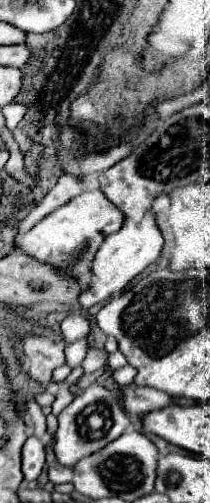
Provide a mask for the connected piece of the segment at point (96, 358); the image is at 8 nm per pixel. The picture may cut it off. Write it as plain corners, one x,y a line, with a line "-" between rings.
89,347
87,355
82,363
84,374
91,374
97,369
107,365
109,353
105,350
99,351
93,347

